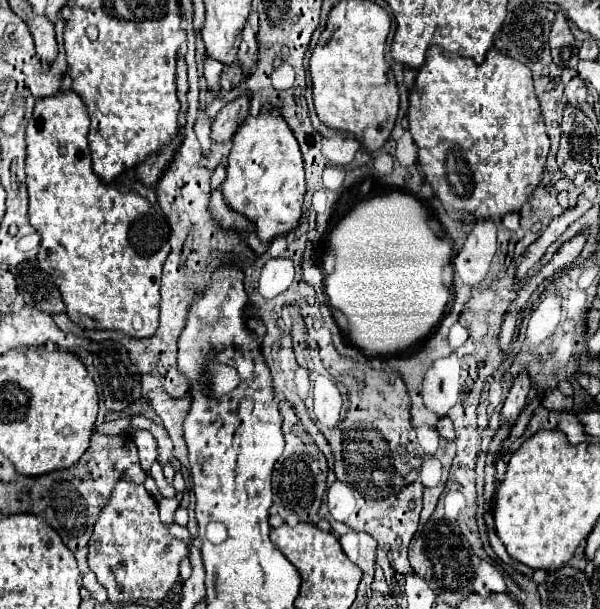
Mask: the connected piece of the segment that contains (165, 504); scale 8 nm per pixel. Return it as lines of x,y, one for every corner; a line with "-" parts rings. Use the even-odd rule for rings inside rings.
161,499
159,501
159,511
161,511
161,521
165,525
165,529
169,529
173,525
173,515
179,507
177,499

